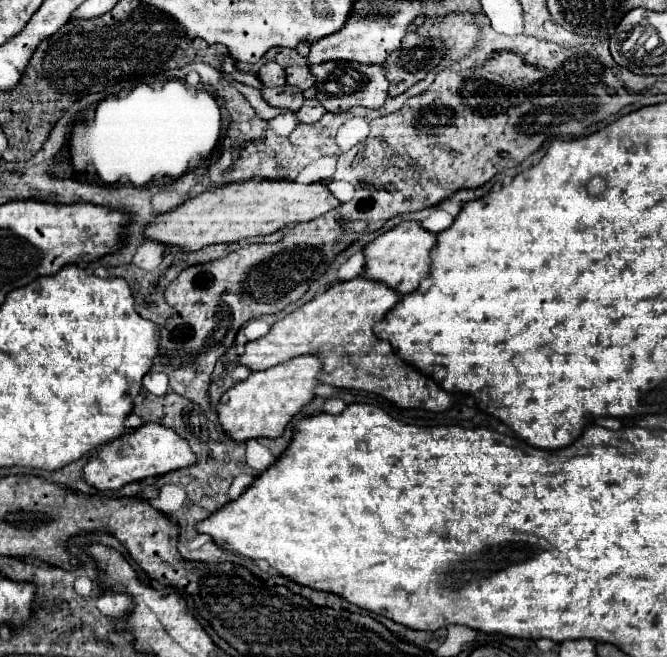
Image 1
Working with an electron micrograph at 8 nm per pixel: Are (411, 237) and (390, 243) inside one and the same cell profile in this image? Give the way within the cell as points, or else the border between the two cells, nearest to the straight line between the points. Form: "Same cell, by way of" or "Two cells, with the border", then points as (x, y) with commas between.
Same cell, by way of (399, 238)

